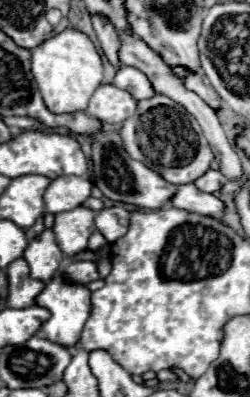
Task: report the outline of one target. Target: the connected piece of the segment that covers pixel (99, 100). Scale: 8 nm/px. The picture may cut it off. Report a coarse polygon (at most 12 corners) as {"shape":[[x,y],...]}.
{"shape":[[114,84],[96,88],[88,114],[120,124],[136,110],[136,100]]}

